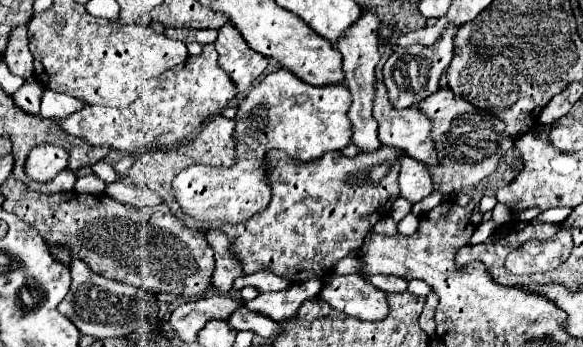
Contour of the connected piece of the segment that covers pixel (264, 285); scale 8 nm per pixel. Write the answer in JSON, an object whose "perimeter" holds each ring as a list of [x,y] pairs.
{"perimeter":[[[261,270],[257,273],[239,277],[234,281],[233,288],[235,290],[241,290],[246,286],[256,287],[260,293],[264,292],[276,292],[290,288],[292,283],[275,275],[270,270]]]}

